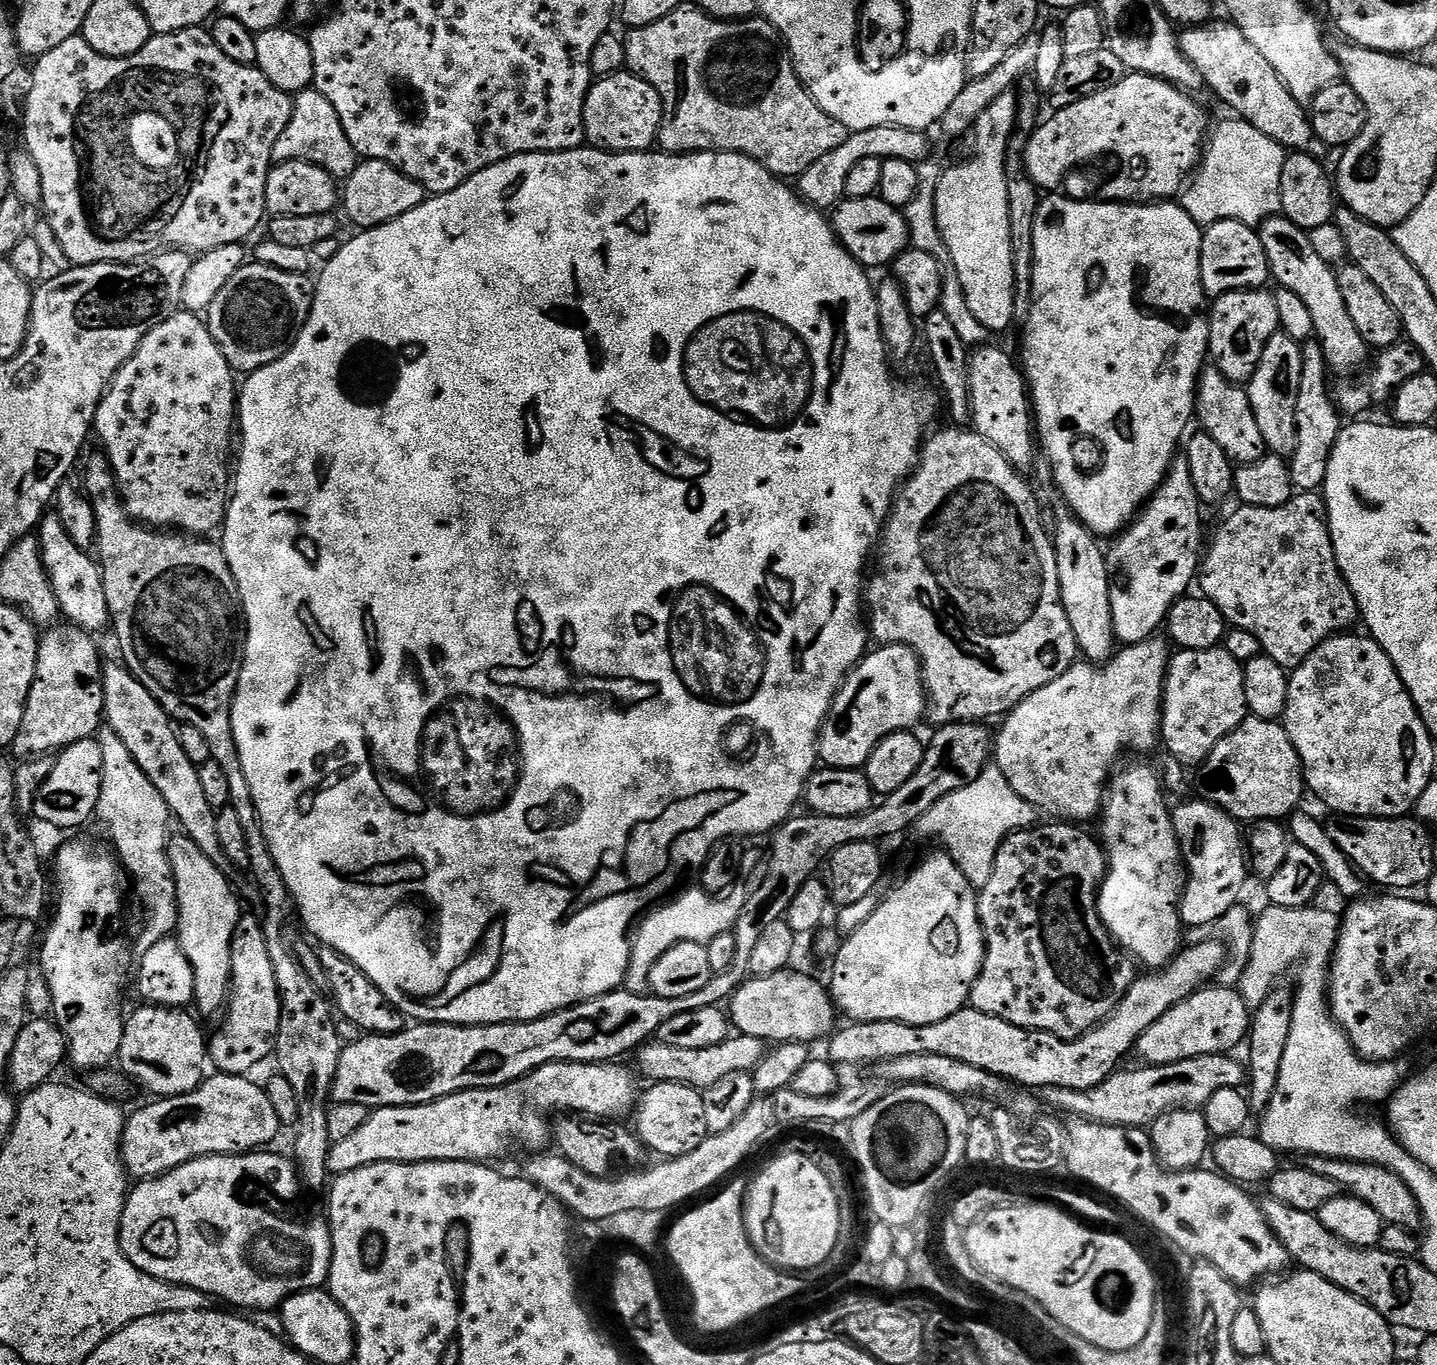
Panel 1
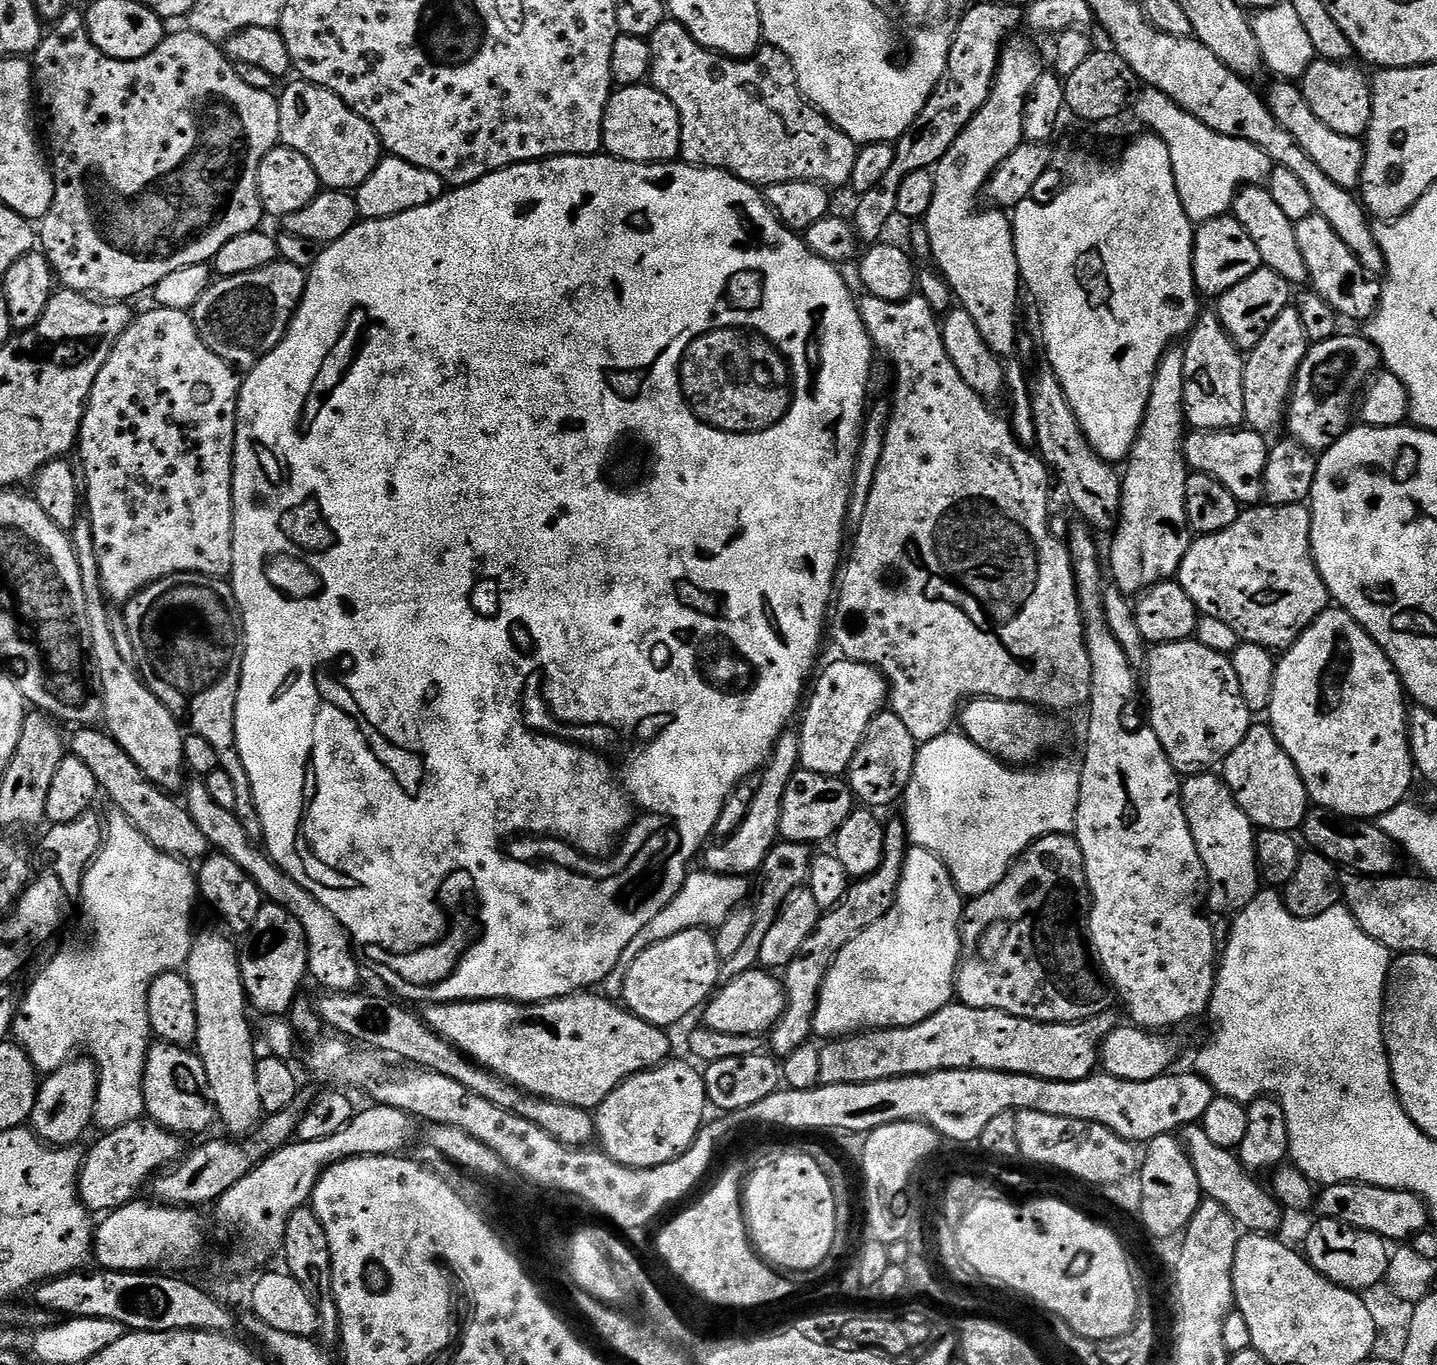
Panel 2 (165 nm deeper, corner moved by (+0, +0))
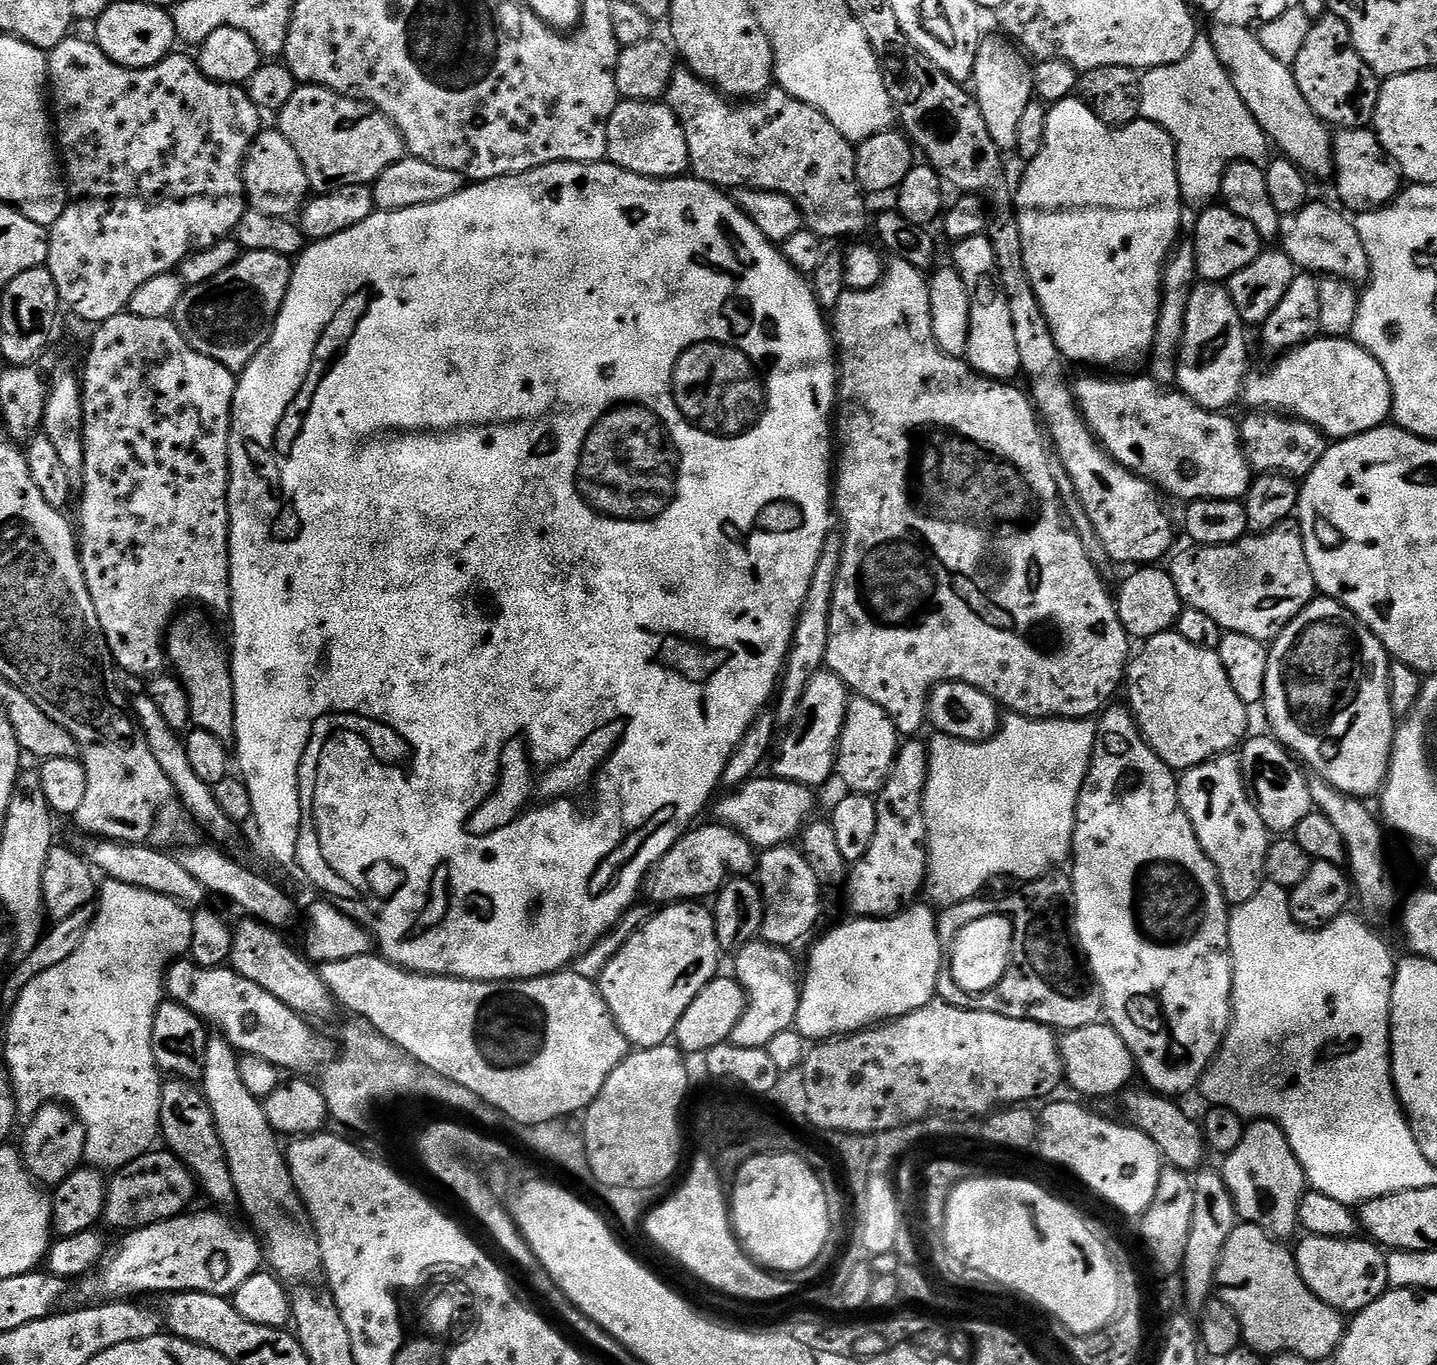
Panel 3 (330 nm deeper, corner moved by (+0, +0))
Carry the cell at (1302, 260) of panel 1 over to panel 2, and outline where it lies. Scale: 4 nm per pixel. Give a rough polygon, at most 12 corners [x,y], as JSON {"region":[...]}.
{"region":[[1249,184],[1230,213],[1250,234],[1263,267],[1308,284],[1296,226]]}

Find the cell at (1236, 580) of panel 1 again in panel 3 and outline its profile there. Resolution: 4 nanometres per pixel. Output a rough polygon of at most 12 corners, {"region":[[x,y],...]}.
{"region":[[1295,523],[1171,557],[1187,607],[1271,642],[1317,599]]}

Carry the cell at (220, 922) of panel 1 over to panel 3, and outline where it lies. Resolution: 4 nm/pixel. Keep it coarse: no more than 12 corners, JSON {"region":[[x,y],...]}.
{"region":[[223,1036],[202,1091],[239,1207],[289,1285],[322,1272],[316,1229]]}

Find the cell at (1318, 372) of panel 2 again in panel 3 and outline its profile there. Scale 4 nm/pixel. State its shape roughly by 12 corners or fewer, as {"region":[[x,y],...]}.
{"region":[[1248,414],[1240,442],[1253,473],[1309,476],[1330,446],[1283,414]]}

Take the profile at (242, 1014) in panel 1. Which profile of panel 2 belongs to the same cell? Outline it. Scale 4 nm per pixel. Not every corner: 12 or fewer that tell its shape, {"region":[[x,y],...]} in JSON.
{"region":[[265,902],[238,944],[249,1005],[292,1009],[306,980],[299,922]]}

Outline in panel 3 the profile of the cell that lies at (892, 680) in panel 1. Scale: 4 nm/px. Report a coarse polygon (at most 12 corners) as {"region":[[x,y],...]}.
{"region":[[814,674],[771,761],[813,790],[833,779],[850,690]]}

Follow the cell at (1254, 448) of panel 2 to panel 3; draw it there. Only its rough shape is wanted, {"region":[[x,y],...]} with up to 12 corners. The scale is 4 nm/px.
{"region":[[1151,375],[1084,376],[1104,451],[1183,502],[1247,497],[1237,421]]}

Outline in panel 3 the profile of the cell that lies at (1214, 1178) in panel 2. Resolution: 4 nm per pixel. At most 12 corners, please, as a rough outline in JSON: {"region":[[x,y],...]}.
{"region":[[1123,1093],[1127,1123],[1171,1167],[1205,1167],[1204,1130],[1175,1099]]}

